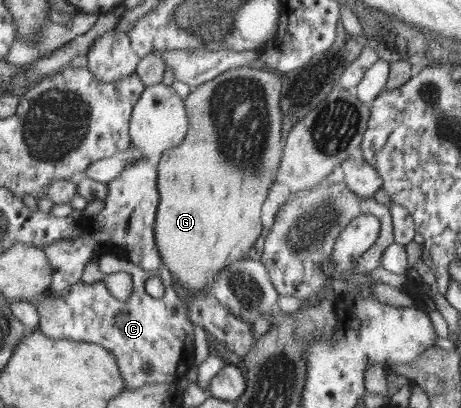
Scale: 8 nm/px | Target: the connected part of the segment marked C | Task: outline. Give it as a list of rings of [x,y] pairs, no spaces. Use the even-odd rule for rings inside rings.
[[[104,256],[97,258],[102,274],[128,272],[132,275],[133,292],[126,301],[110,295],[104,280],[94,284],[78,283],[64,296],[52,296],[49,290],[34,301],[39,316],[37,330],[52,338],[85,343],[100,344],[108,349],[120,369],[126,389],[136,389],[147,384],[174,383],[184,377],[194,366],[194,327],[187,317],[187,308],[173,284],[173,278],[166,267],[146,271],[128,260]],[[150,276],[158,276],[164,283],[162,298],[150,297],[145,290]],[[143,366],[150,366],[152,373],[146,373]]]

